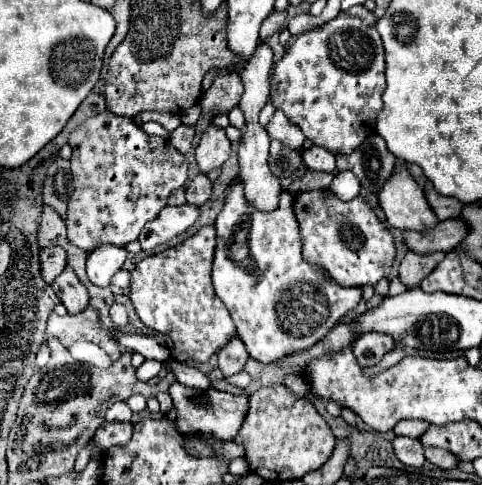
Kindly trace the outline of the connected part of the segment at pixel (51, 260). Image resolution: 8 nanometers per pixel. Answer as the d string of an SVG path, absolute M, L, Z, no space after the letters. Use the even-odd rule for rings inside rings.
M46 247L40 251L42 277L46 283L52 283L66 267L66 251L62 247Z

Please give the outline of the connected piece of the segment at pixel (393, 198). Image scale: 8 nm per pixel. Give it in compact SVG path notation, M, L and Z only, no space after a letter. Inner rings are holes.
M396 163L392 175L378 191L378 203L392 227L424 231L430 229L432 223L438 223L438 217L430 211L430 205L406 163Z

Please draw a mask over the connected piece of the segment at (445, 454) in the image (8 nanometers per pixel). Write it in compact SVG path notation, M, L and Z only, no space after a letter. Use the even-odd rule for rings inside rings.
M426 449L424 453L426 453L426 459L438 465L440 469L456 469L460 465L460 459L446 449Z

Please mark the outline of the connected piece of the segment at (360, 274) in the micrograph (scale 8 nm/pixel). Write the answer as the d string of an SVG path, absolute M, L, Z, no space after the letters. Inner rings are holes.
M330 189L302 191L294 197L294 215L300 225L304 261L326 269L338 285L376 285L382 277L388 277L396 257L394 235L376 217L364 197L342 201Z

